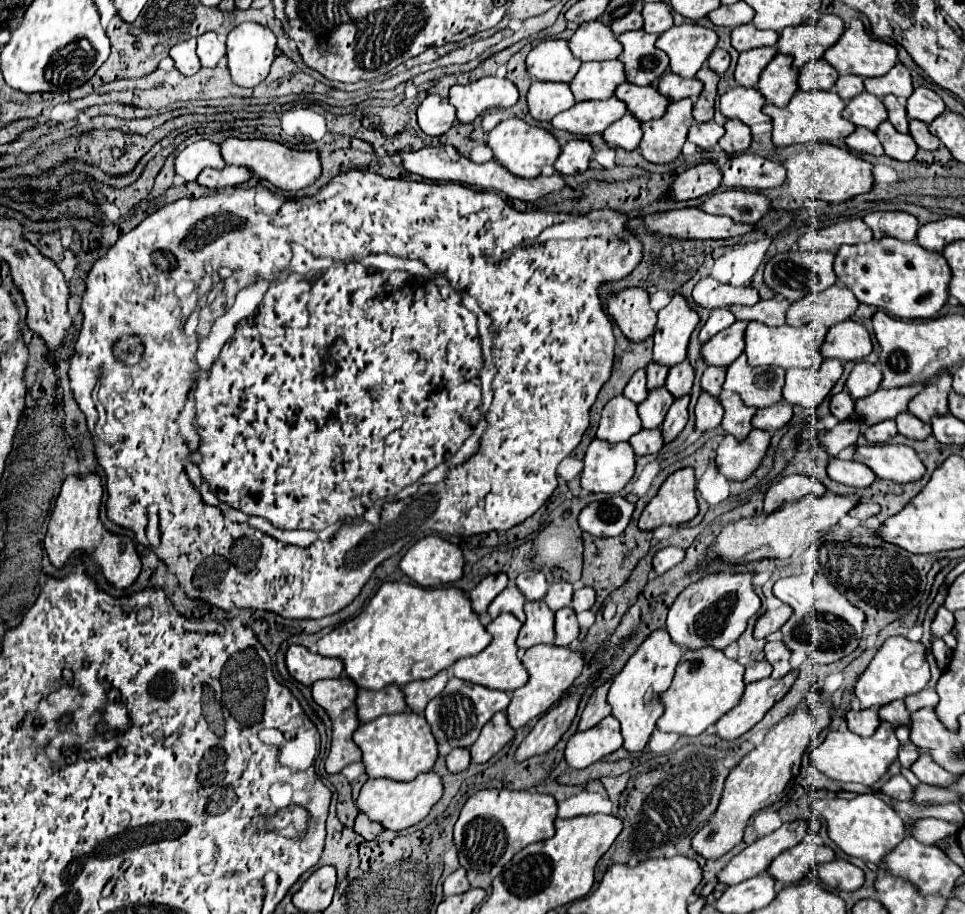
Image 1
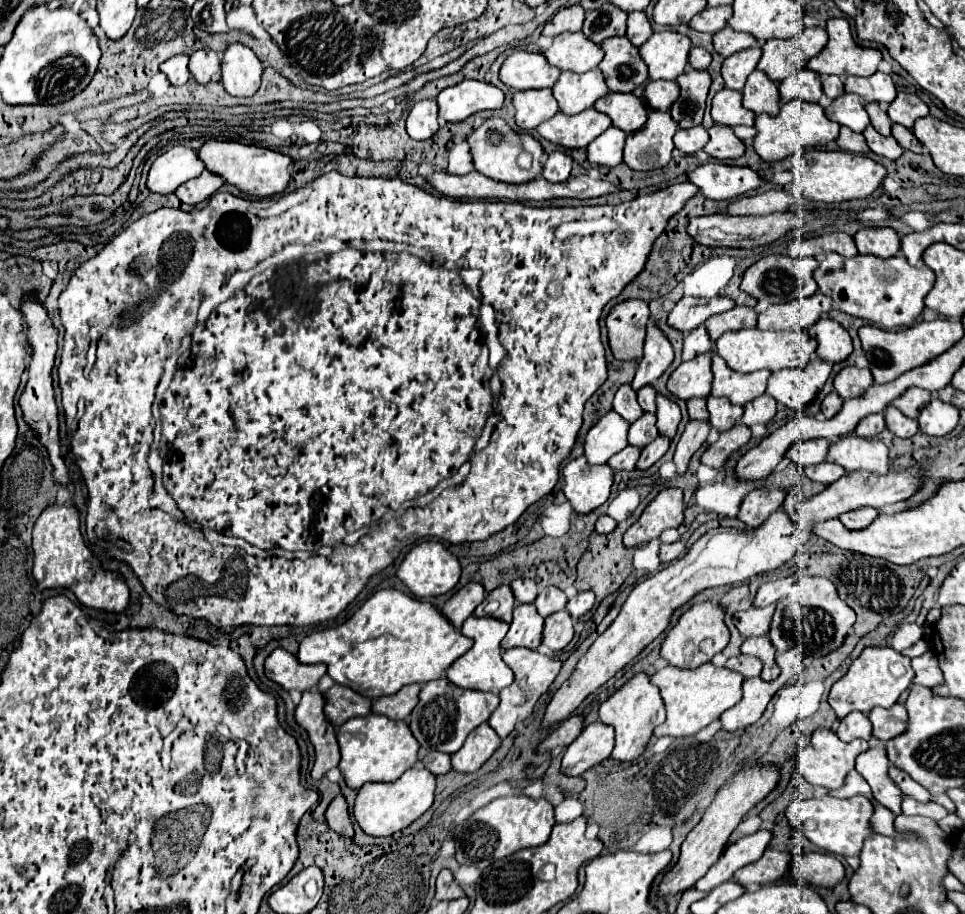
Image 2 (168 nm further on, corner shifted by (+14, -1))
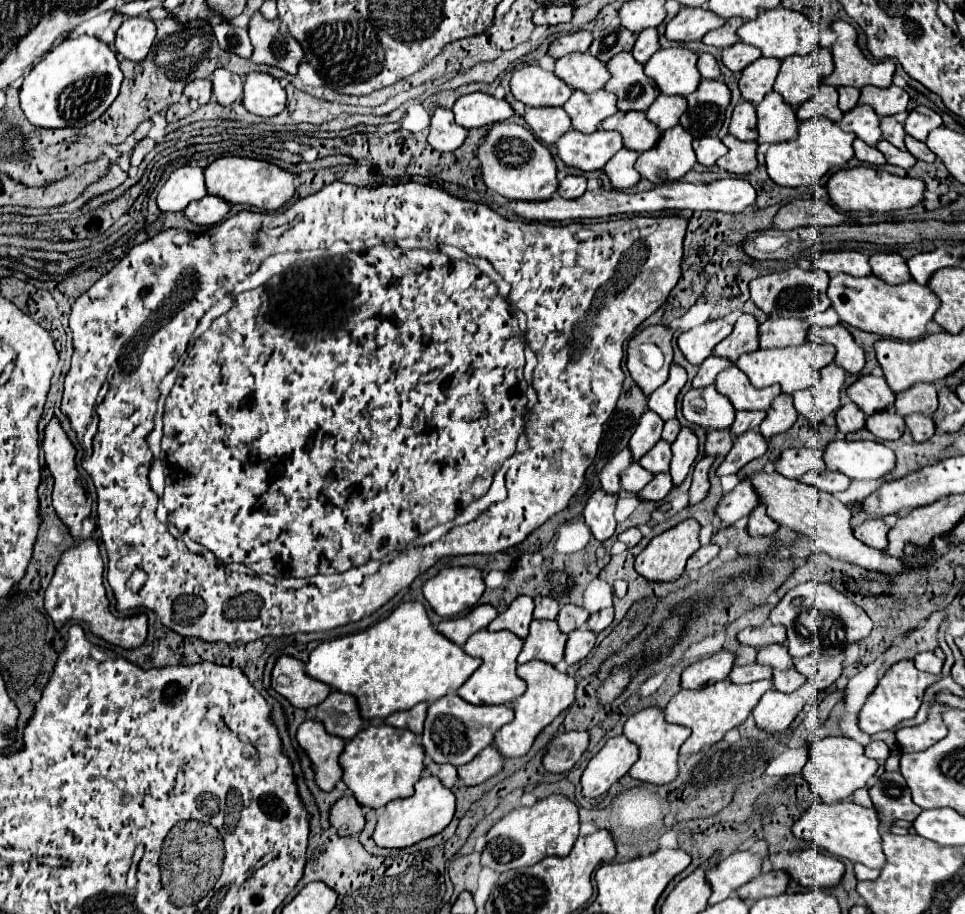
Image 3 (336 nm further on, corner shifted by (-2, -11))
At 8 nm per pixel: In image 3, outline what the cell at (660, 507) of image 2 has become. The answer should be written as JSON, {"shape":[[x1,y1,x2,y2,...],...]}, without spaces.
{"shape":[[692,518,658,534,636,558,636,572,646,580,676,580,686,560,700,548,700,524]]}

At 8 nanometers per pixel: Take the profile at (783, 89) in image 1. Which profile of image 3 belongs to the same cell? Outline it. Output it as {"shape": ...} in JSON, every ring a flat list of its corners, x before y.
{"shape":[[768,92,768,96,764,96,764,100,756,106,756,114,760,134,758,142,774,144,798,136,798,118,792,106,786,104,778,92]]}

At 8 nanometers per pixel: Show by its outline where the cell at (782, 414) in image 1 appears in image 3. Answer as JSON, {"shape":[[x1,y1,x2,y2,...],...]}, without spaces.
{"shape":[[780,394,774,402,772,402,772,408,768,410,764,422,760,424,760,434,768,440,776,434,782,434,786,432,798,418,798,412,792,404,792,396,788,394]]}

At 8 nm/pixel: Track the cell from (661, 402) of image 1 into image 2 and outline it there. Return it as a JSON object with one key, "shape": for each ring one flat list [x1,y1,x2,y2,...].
{"shape":[[646,412,640,420,636,420,630,426,628,442,632,446,636,446,636,448,644,448,644,446,648,446,650,442,656,440,656,434,658,434,658,430,656,430,656,416]]}

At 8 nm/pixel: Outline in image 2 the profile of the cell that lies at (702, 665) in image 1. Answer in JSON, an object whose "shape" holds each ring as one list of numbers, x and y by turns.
{"shape":[[704,664,696,670,676,670,672,666,666,666,658,670,652,678,652,684,660,688,660,696,664,700,668,718,662,726,656,728,654,736,692,736,704,726,708,726,712,720,720,718,722,712,732,708,742,698,742,682,744,676,738,672,732,672,728,668,716,668,714,664]]}

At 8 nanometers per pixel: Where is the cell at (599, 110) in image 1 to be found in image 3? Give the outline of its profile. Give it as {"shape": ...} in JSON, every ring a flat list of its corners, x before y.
{"shape":[[570,128,558,142,558,156,566,166,574,166,584,172,602,170,604,164,622,148,620,132,598,128,592,134,576,132]]}

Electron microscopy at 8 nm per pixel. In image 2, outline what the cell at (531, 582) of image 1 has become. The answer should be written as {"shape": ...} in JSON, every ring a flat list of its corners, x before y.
{"shape":[[526,578,514,580,514,582,510,584,510,588,512,588,512,592,514,592,516,600,518,600,518,602,524,602,524,604,534,602,534,600,536,600,536,596,538,596,538,592,540,592,538,584,536,584,534,580,526,580]]}

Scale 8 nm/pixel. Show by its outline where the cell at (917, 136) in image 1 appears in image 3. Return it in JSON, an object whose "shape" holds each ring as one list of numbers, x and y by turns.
{"shape":[[906,136,904,142,906,142,906,150,908,150,914,158,924,160,924,162,934,162,934,160,936,160,934,152,932,152,924,142,918,142,918,140,914,140,912,136]]}

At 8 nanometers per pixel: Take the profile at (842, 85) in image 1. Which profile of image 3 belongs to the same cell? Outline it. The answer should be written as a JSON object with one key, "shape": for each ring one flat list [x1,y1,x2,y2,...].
{"shape":[[842,86,842,88,838,88,838,94,840,94,838,106,840,106,842,112,848,112,848,110,852,110,858,104,858,98,860,98,860,90,858,88]]}

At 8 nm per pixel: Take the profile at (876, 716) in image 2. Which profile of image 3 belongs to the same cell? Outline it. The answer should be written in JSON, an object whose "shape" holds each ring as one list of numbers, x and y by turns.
{"shape":[[936,704,928,716,926,722,918,726,904,726,896,730,896,742,902,752,920,752,930,746,934,746,938,740,942,740,948,730,940,718,942,706]]}

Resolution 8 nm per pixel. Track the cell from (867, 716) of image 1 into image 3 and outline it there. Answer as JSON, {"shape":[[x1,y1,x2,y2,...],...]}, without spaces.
{"shape":[[874,740,874,742,870,742,870,744,864,748,864,752,866,752,870,758,886,760,886,758,888,758,888,754,890,754,890,748,888,748,882,740]]}

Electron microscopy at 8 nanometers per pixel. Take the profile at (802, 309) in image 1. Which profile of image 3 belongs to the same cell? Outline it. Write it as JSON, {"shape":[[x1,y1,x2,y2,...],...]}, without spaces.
{"shape":[[768,318,760,324,760,348,798,346,808,340,810,322,806,318]]}

